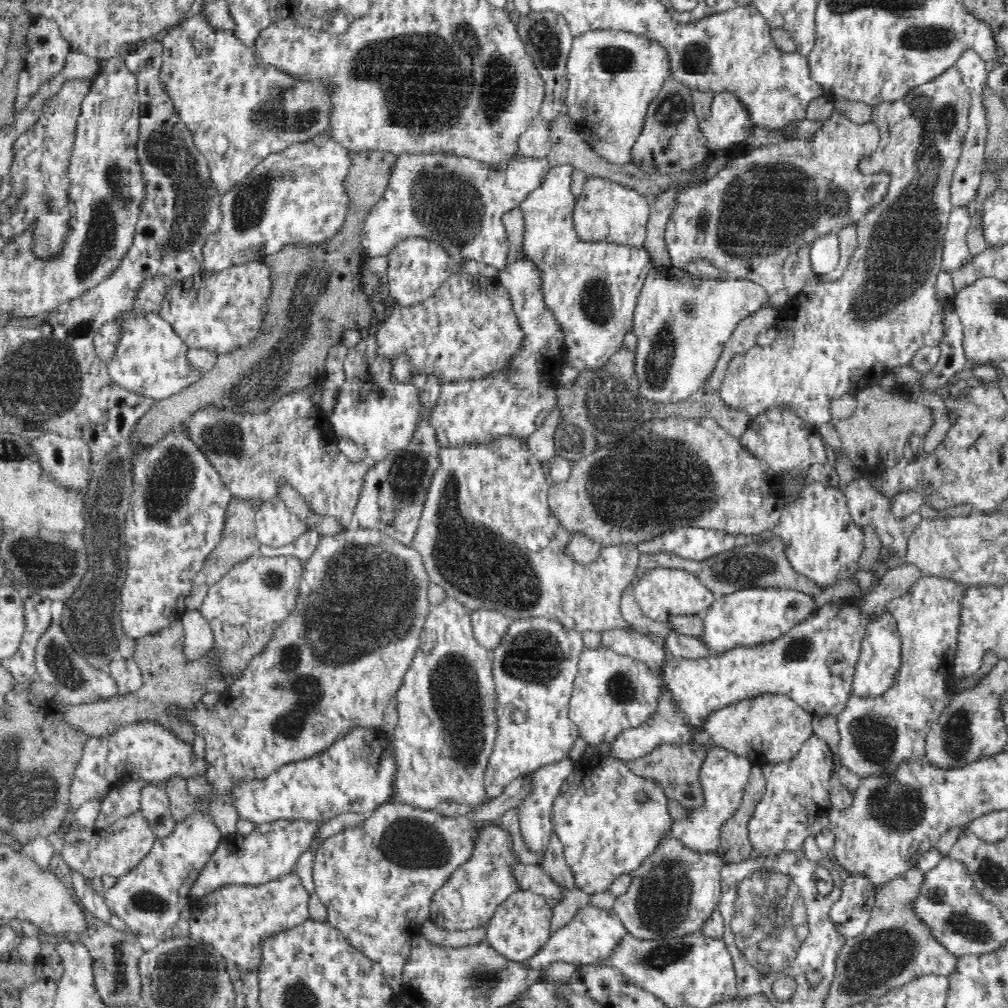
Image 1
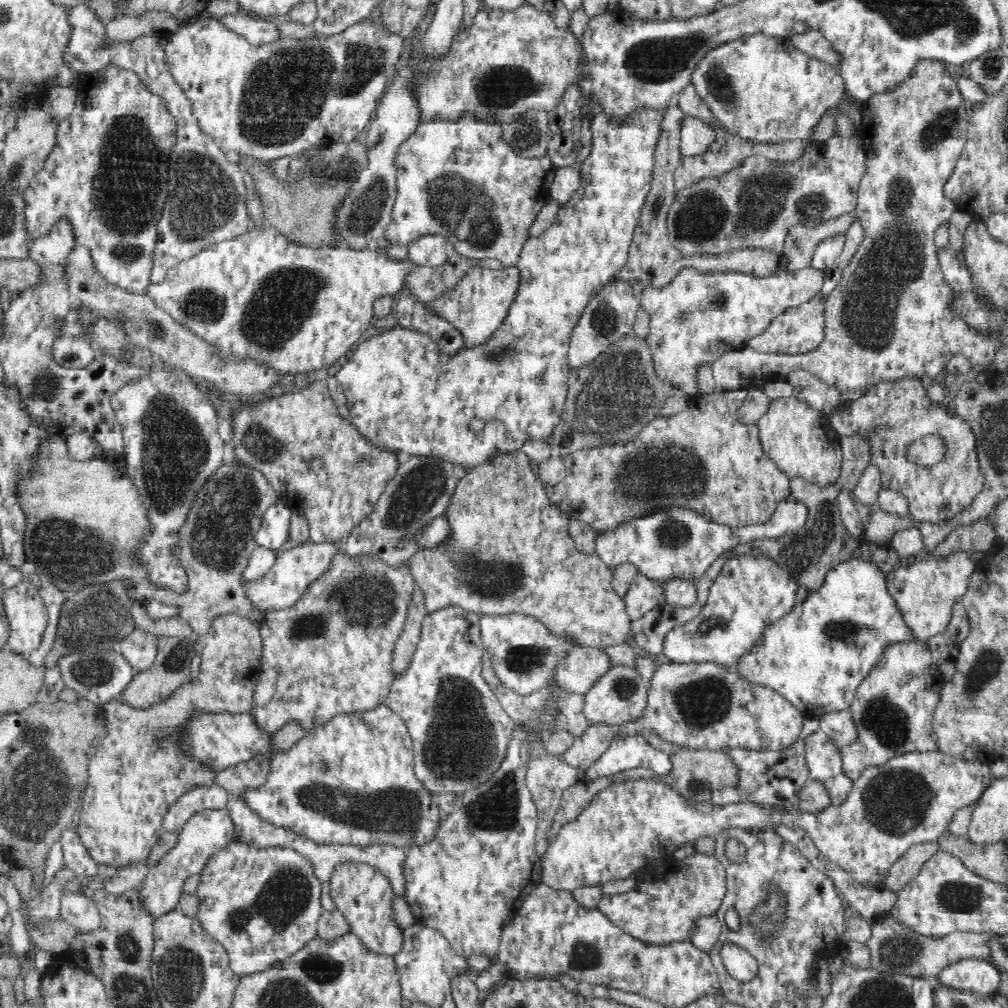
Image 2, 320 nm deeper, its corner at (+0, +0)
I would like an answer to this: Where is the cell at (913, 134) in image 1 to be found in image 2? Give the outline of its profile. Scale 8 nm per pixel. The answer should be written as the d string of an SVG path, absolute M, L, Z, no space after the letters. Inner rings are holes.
M920 64L917 66L915 74L912 75L911 80L900 83L899 86L891 92L881 93L872 96L869 100L862 102L861 115L862 115L862 137L863 137L863 149L866 153L867 170L860 181L857 190L857 206L855 212L856 218L861 222L863 228L863 239L860 246L855 252L852 262L845 266L843 270L842 278L838 281L834 290L824 298L824 312L823 317L825 322L825 335L820 346L811 351L800 353L797 355L785 355L785 356L770 356L768 353L757 351L756 349L744 346L739 349L732 349L730 352L726 352L716 359L710 367L713 371L713 379L715 380L716 392L724 394L726 392L736 392L736 390L757 389L761 387L765 382L782 380L788 373L796 371L808 371L816 375L822 384L826 386L832 386L837 388L841 393L846 391L853 391L856 389L868 390L870 387L878 383L886 383L893 379L901 379L904 377L916 377L923 381L931 382L938 374L945 375L945 366L955 354L962 354L969 362L972 362L975 370L983 368L982 364L990 364L996 356L998 347L996 346L996 340L994 336L992 338L986 338L986 336L980 336L978 332L974 332L970 326L965 322L962 322L960 318L956 318L955 314L949 310L949 300L951 299L951 290L946 284L943 272L938 260L938 248L936 244L936 230L946 224L952 215L960 212L959 206L955 204L951 198L947 196L946 182L950 180L954 168L960 159L960 154L964 150L964 146L967 144L968 128L970 125L971 106L960 94L958 90L958 82L956 76L956 70L951 69L949 66L941 66L941 64Z

